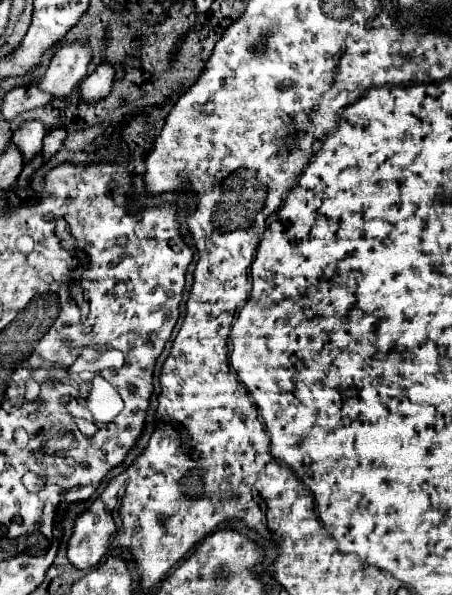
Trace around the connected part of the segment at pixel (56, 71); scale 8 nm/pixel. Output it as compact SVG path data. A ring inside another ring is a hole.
M63 45L51 59L39 89L51 93L53 99L67 99L87 75L91 51L81 45Z

